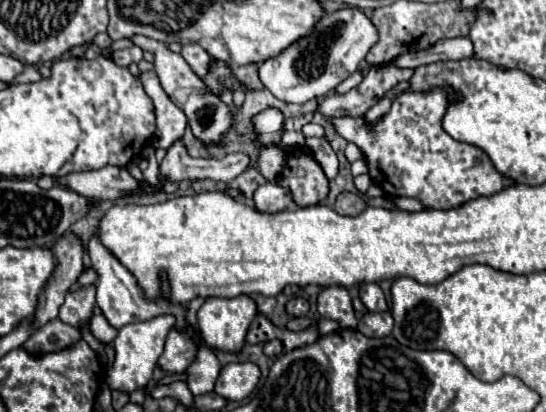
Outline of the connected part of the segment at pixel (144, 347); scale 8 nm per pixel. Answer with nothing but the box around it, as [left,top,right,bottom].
[107,315,175,393]

